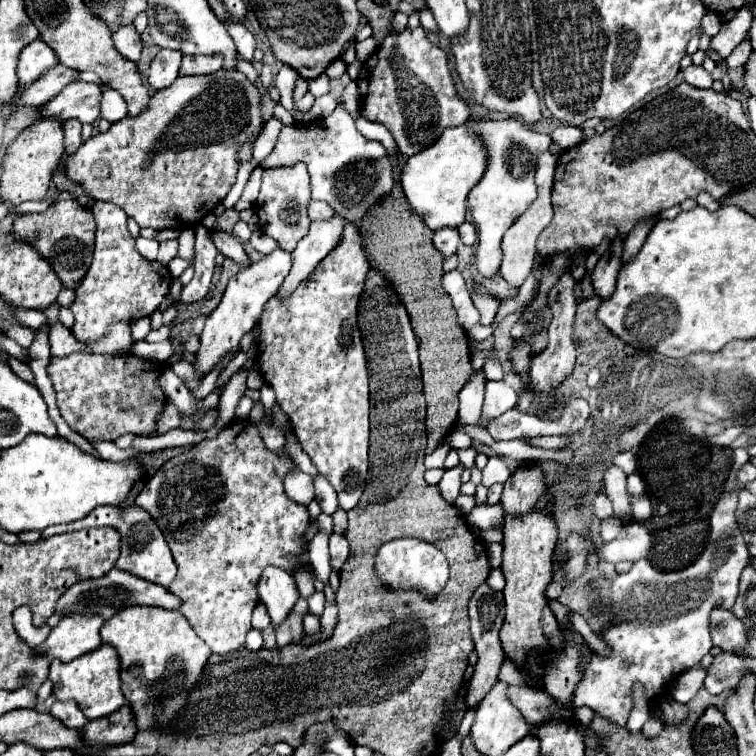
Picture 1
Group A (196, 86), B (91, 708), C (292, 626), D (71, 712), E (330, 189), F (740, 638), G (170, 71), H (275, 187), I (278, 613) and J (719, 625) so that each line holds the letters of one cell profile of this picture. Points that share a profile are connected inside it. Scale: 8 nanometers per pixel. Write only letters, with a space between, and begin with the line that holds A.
A
B
C
D
E
F J
G
H
I

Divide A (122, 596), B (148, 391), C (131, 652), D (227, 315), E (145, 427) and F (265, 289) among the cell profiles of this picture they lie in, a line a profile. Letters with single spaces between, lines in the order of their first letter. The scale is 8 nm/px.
A
B E
C
D F

